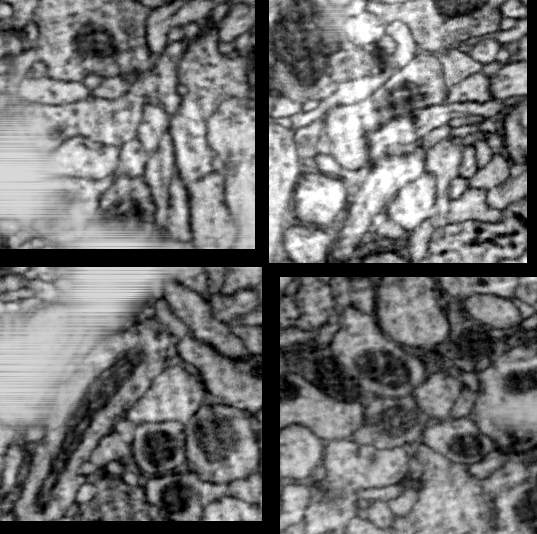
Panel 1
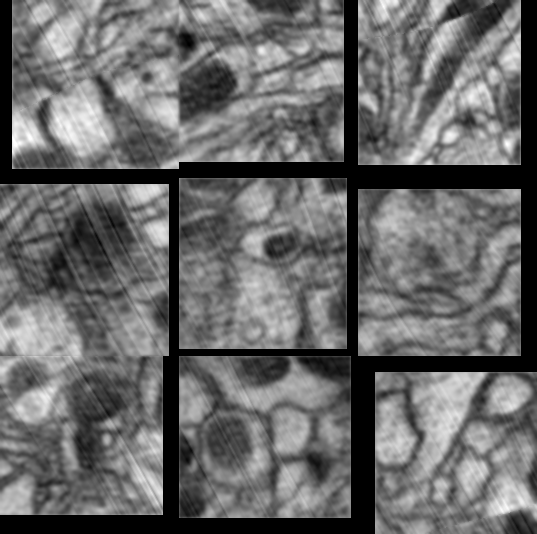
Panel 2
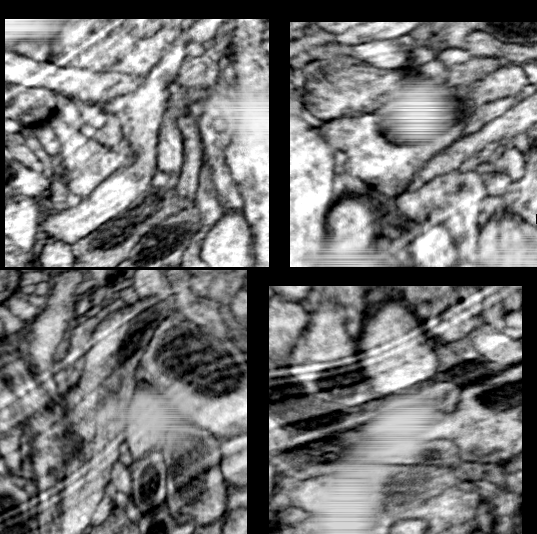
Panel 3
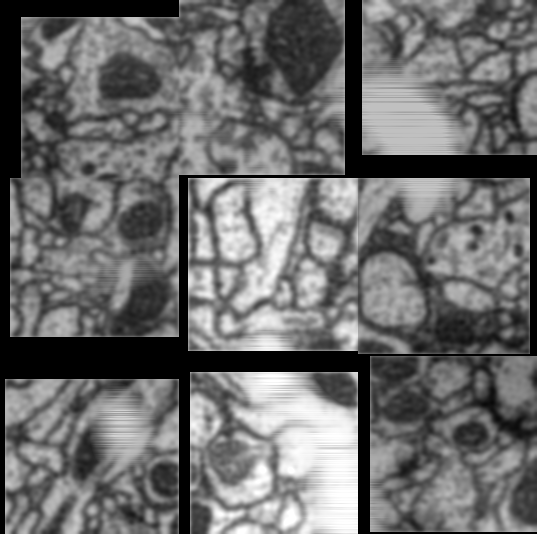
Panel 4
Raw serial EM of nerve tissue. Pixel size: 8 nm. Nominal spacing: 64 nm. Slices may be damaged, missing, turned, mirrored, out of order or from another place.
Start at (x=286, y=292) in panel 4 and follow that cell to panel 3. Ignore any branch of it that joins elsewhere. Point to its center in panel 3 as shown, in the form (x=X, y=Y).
(x=242, y=305)

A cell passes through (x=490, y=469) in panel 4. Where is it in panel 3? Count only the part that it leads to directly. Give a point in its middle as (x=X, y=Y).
(x=517, y=483)

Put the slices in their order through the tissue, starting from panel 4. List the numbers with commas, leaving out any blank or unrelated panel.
4, 1, 2, 3

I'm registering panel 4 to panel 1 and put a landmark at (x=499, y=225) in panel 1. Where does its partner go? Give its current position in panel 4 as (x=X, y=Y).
(x=502, y=227)

